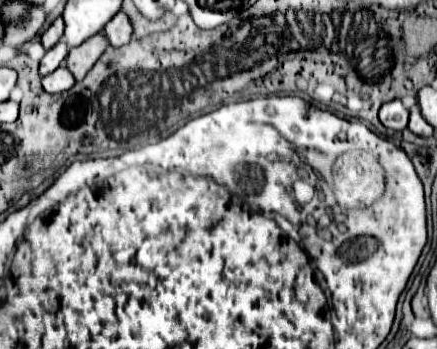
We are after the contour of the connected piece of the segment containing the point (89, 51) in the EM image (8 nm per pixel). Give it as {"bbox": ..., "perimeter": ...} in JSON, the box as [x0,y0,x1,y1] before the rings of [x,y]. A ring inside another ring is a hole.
{"bbox":[66,33,108,81],"perimeter":[[[98,33],[90,39],[86,39],[82,45],[78,47],[72,47],[70,53],[68,53],[68,59],[66,59],[66,67],[74,73],[76,81],[82,79],[90,67],[94,67],[94,63],[98,61],[98,57],[104,53],[104,49],[108,47],[108,39],[104,33]]]}

